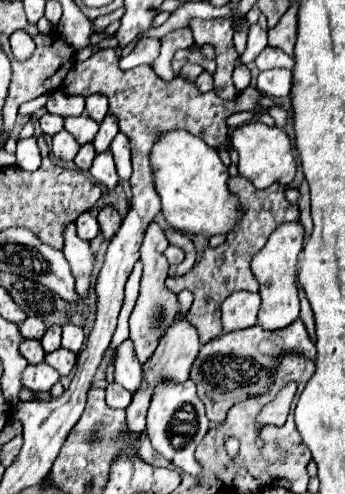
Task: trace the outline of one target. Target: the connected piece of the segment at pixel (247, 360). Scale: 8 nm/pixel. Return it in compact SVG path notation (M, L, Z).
M294 320L284 330L264 330L262 326L252 326L246 330L236 330L210 340L200 348L200 354L192 366L190 378L198 386L198 396L206 404L208 420L222 420L224 412L230 410L234 402L242 402L250 396L266 394L274 382L274 368L278 368L280 358L288 352L302 354L306 358L316 358L316 346L308 338L302 320Z

